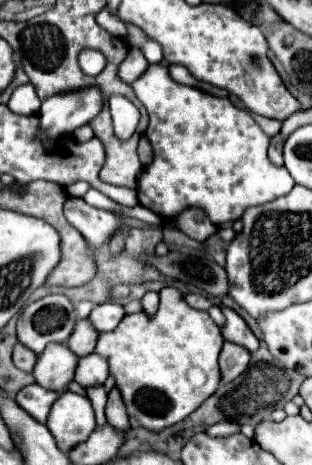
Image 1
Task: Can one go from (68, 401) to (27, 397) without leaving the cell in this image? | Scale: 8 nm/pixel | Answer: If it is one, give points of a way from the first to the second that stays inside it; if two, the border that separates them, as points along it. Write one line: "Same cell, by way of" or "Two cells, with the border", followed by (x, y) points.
Two cells, with the border (45, 424), (48, 414), (50, 413), (52, 404), (58, 399), (59, 393)

